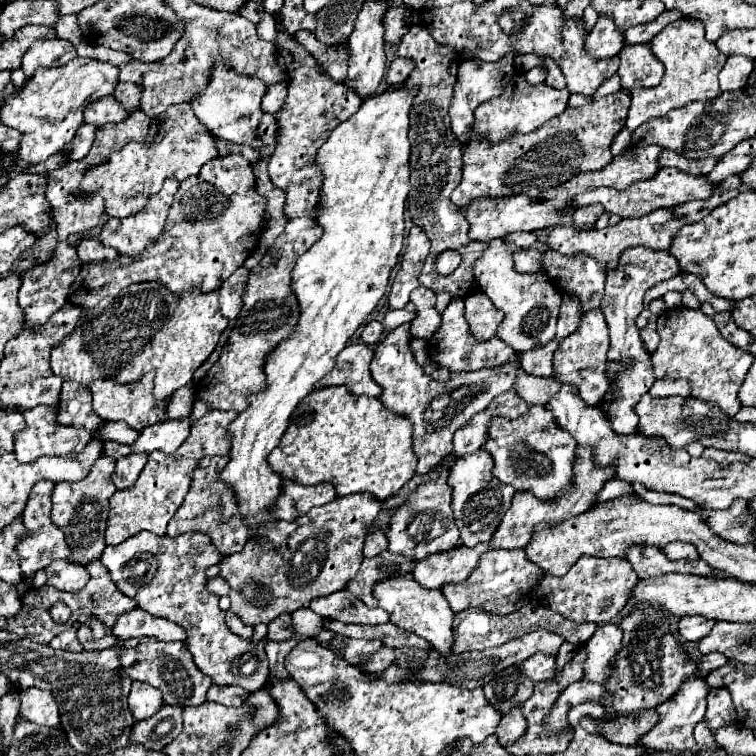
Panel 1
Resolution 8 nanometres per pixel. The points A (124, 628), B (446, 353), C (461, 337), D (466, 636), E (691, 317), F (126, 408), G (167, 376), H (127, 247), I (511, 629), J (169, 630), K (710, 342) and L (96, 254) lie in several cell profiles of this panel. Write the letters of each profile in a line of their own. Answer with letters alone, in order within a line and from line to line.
A J
B C
D I
E K
F
G
H
L

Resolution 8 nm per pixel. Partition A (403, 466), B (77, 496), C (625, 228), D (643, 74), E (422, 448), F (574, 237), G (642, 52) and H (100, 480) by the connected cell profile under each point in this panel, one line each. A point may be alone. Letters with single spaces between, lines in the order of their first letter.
A
B H
C F
D G
E

